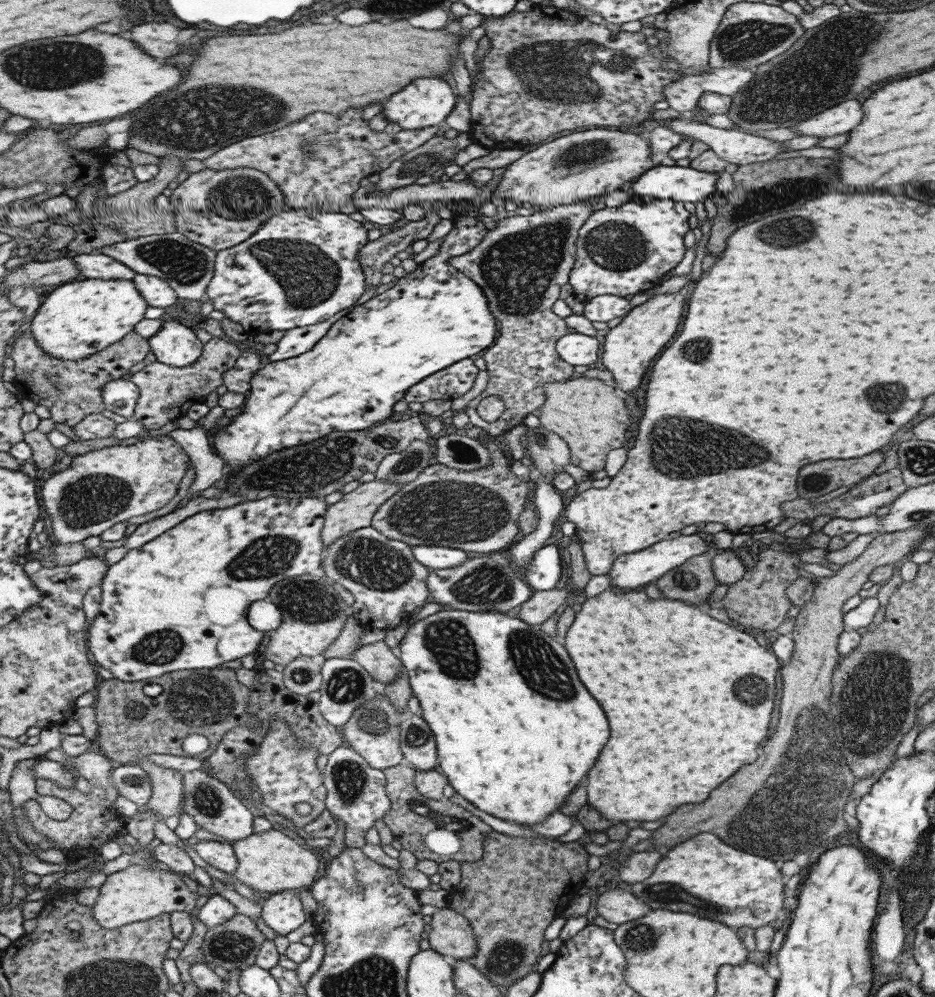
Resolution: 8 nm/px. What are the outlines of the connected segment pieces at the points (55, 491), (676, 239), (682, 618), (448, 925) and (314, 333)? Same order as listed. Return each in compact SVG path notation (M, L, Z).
M167 435L148 436L133 445L109 446L73 457L71 464L63 471L55 472L52 469L42 473L38 480L38 491L51 524L51 534L61 544L81 542L87 536L99 536L117 522L163 508L175 496L177 484L189 464L190 459L185 451Z
M653 199L627 201L619 207L604 207L591 212L579 227L575 241L574 263L568 276L572 295L584 305L590 298L601 294L613 294L623 298L659 285L665 272L675 268L683 258L686 251L683 246L683 235L689 230L687 225L689 215L683 203Z
M610 588L604 589L599 594L585 600L581 610L574 614L574 619L566 631L564 637L565 650L569 658L573 660L573 666L577 670L579 680L587 688L587 692L601 704L607 720L609 720L609 740L605 748L601 750L601 756L597 756L595 768L589 770L587 776L587 802L593 806L604 820L613 822L653 822L661 816L667 816L681 804L693 804L703 802L707 794L717 788L723 780L727 780L733 772L737 772L741 766L751 764L757 758L757 748L767 738L767 728L771 722L771 710L773 710L773 698L775 698L775 676L780 670L781 664L773 655L770 648L759 646L751 635L743 634L743 631L733 630L723 622L713 620L711 616L699 612L697 608L683 604L683 602L669 602L669 600L651 600L643 591L626 590L625 592L613 592Z
M443 907L431 915L429 934L429 949L443 957L455 961L470 961L476 956L477 942L469 921L455 911Z
M349 308L341 310L339 314L335 314L333 318L321 322L321 324L313 324L313 326L301 326L301 328L293 328L284 330L285 334L279 338L275 344L275 351L267 356L266 363L286 360L291 356L297 356L301 352L307 352L325 332L327 328L333 324L333 320L338 320L339 316L345 315Z

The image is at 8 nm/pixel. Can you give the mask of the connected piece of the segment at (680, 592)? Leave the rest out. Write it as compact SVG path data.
M695 555L669 569L653 584L667 598L701 604L709 598L717 580L713 576L711 560L704 555Z

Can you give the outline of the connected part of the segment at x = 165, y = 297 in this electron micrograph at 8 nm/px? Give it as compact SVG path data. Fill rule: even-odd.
M135 273L132 282L141 298L147 302L147 306L168 310L177 301L174 290L157 276Z

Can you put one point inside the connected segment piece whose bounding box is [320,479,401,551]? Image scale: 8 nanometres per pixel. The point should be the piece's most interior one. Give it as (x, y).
(355, 509)

